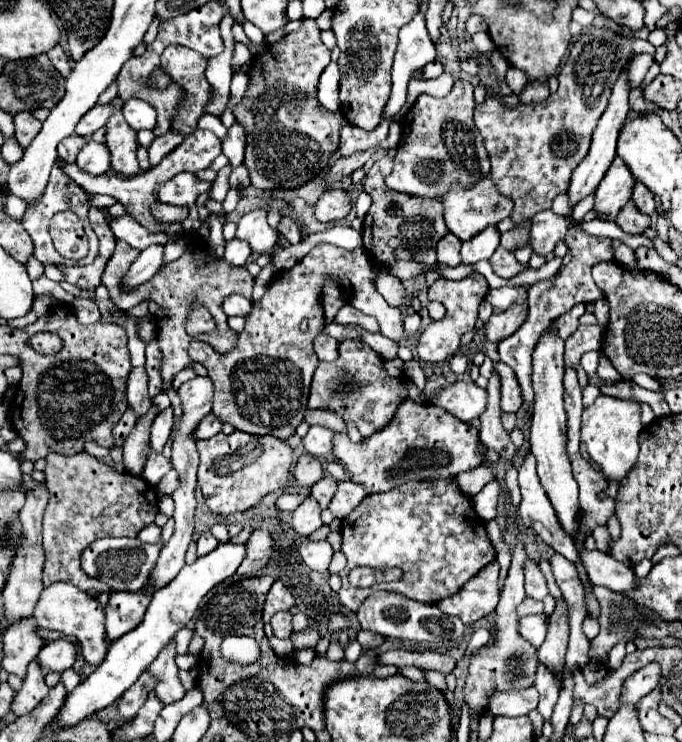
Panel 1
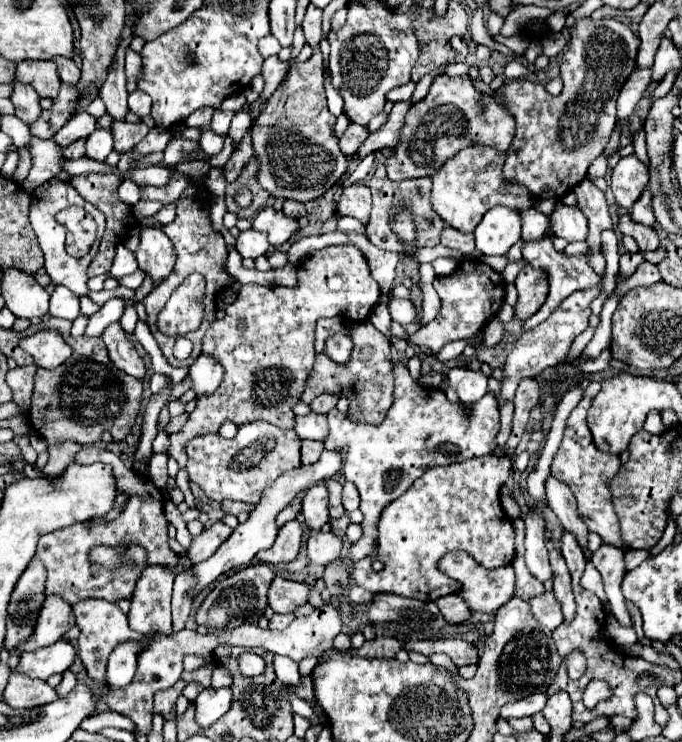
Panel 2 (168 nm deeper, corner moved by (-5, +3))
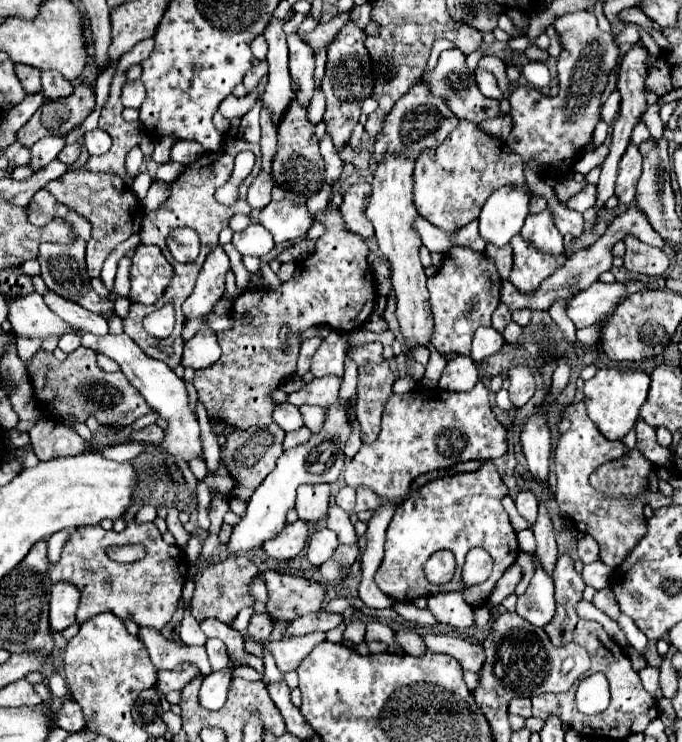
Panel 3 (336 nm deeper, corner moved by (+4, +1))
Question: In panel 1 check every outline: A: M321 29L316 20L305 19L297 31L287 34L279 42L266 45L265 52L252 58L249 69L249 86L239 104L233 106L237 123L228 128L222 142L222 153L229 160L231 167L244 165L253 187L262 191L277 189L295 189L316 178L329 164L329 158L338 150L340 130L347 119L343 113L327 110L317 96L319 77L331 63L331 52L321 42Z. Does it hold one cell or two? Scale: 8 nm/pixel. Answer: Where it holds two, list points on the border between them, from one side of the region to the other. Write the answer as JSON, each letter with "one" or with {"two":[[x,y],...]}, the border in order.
{"A":{"two":[[237,123],[245,133],[243,164]]}}

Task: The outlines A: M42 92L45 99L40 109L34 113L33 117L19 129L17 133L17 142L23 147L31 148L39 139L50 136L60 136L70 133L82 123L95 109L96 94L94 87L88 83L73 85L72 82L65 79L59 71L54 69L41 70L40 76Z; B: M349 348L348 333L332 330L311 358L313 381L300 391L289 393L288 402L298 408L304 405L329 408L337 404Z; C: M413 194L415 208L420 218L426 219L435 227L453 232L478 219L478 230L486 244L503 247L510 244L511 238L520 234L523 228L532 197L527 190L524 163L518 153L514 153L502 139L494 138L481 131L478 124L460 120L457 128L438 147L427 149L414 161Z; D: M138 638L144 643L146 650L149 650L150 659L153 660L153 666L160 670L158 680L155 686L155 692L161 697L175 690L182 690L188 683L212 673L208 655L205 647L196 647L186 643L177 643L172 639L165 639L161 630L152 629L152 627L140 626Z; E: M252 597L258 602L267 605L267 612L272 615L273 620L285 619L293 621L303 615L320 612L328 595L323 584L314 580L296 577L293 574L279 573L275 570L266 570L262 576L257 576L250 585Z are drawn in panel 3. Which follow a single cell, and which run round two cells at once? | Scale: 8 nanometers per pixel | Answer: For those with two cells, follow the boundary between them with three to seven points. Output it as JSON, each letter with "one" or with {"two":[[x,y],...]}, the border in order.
{"A":{"two":[[74,85],[70,94],[59,98],[47,99]]},"B":{"two":[[314,378],[335,374],[340,379]]},"C":{"two":[[526,190],[513,186],[498,188],[485,201],[480,209],[478,218]]},"D":{"two":[[160,670],[190,664],[202,676]]},"E":{"two":[[262,576],[267,591],[266,603]]}}

